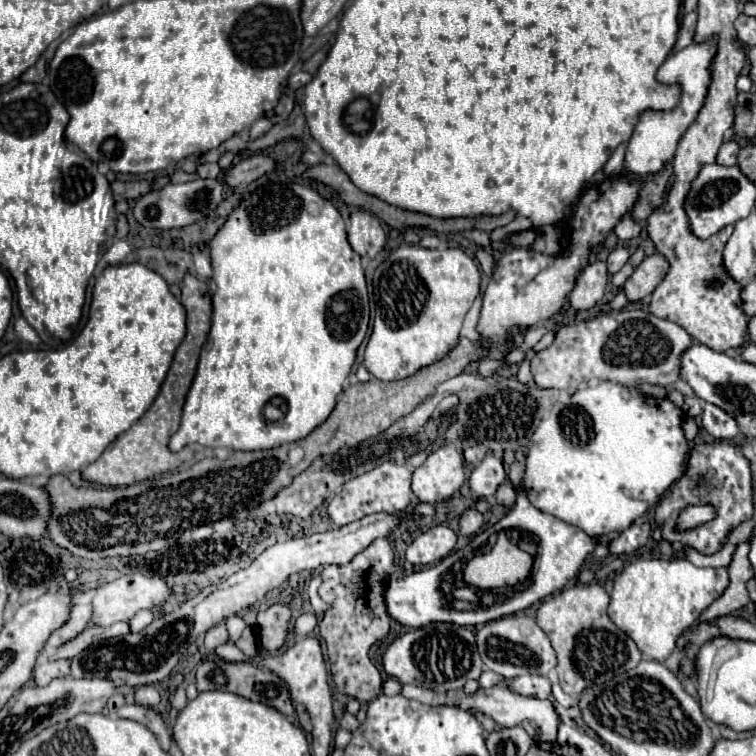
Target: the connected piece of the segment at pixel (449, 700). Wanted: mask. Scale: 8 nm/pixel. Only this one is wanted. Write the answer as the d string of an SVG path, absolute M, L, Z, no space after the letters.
M404 684L404 686L402 686L402 696L404 696L404 698L410 698L410 700L418 700L418 702L428 704L428 706L454 704L454 706L460 706L460 708L464 708L464 710L468 710L468 712L484 712L484 714L488 714L496 724L506 726L506 728L518 726L518 724L522 724L524 720L528 720L530 724L536 726L536 730L538 730L542 742L556 742L556 732L558 732L558 726L560 726L560 722L562 722L558 710L554 708L554 704L552 704L548 698L542 700L542 698L534 698L534 696L522 696L522 694L510 692L510 690L500 688L500 686L488 688L488 690L478 690L474 696L466 696L462 690L438 694L438 692L432 692L432 690L414 686L414 684Z

